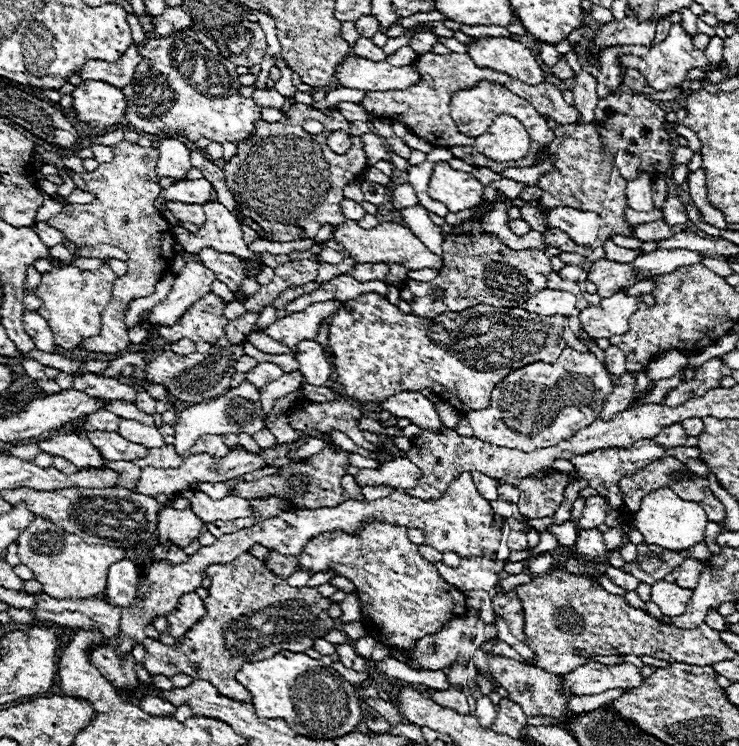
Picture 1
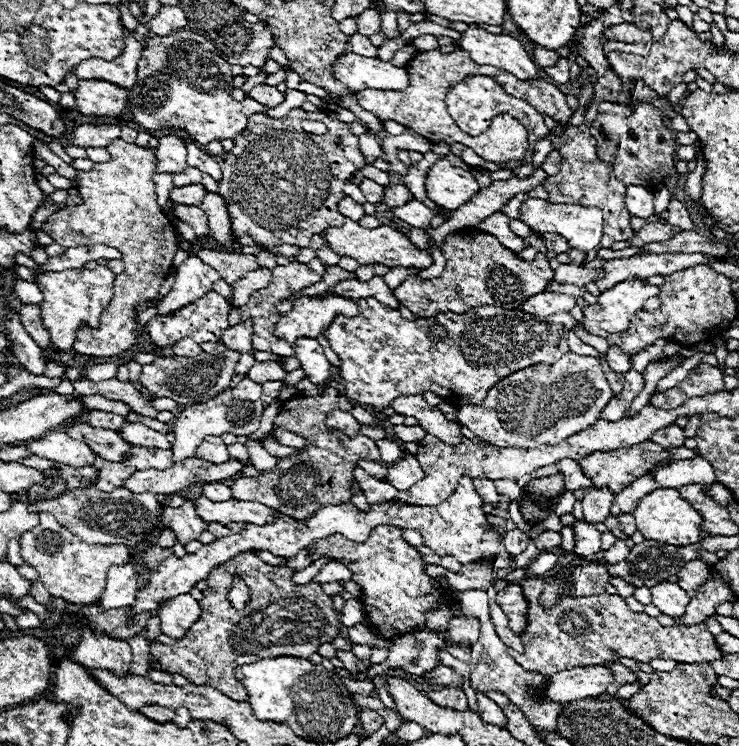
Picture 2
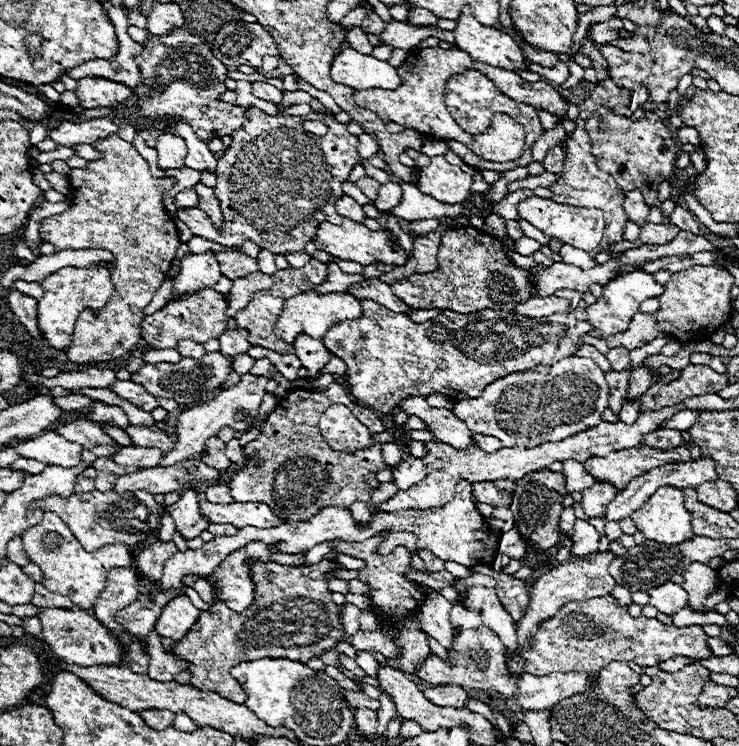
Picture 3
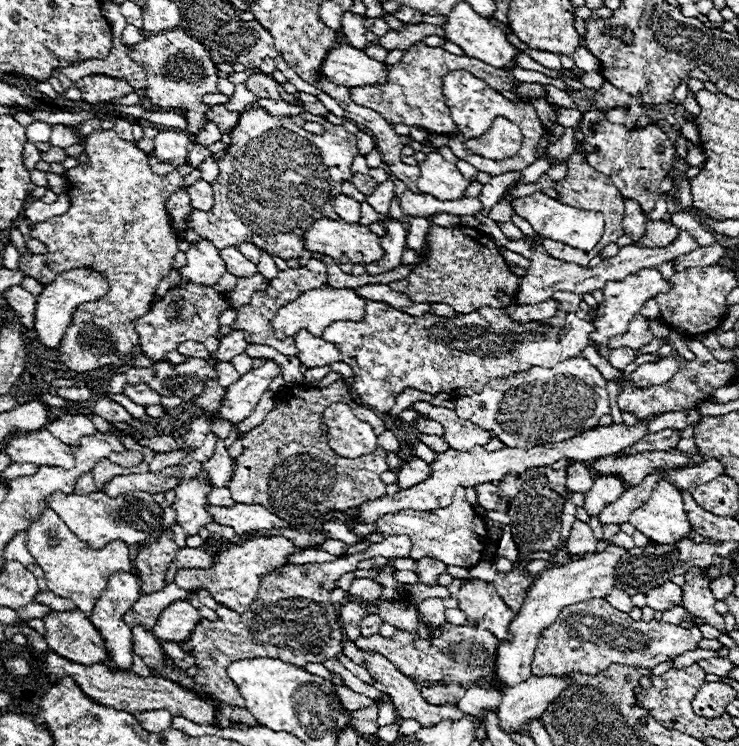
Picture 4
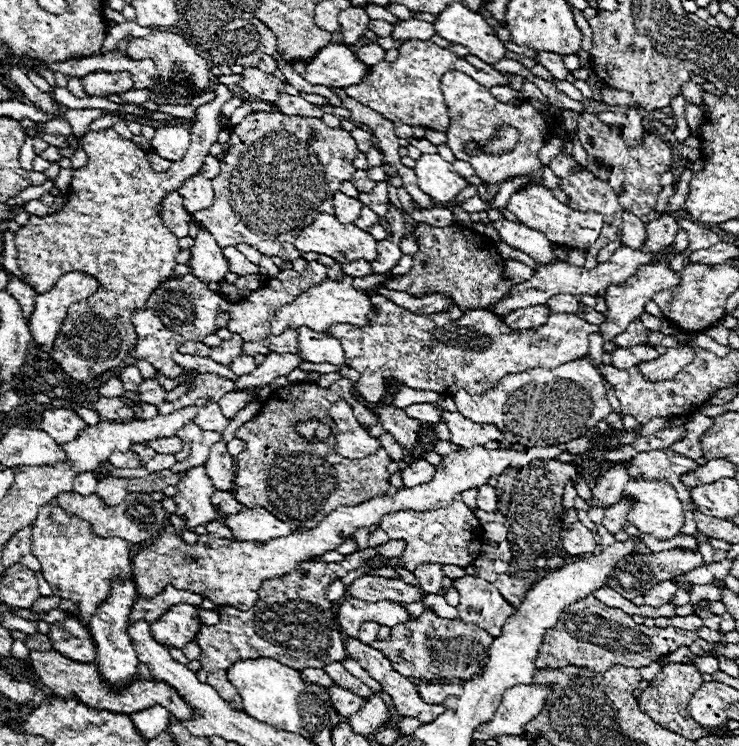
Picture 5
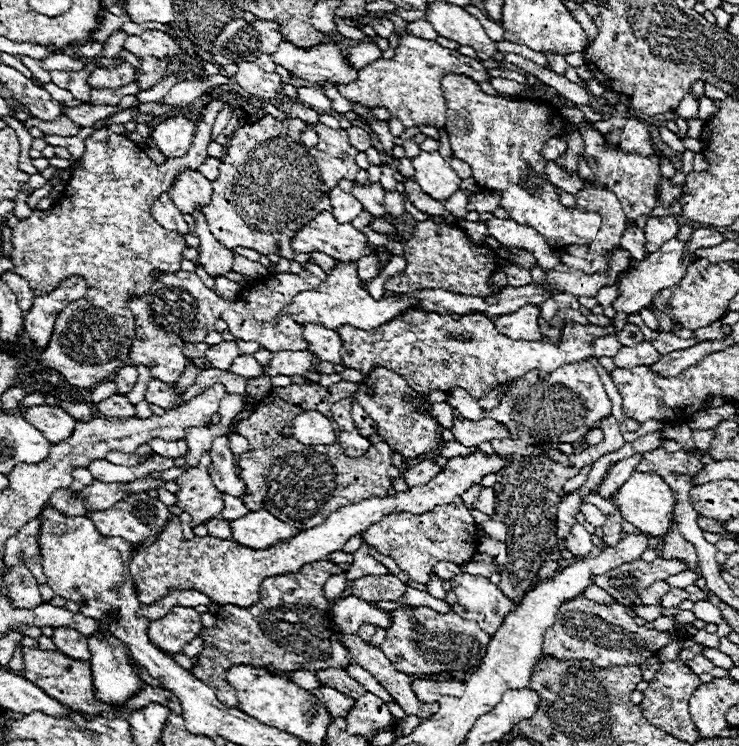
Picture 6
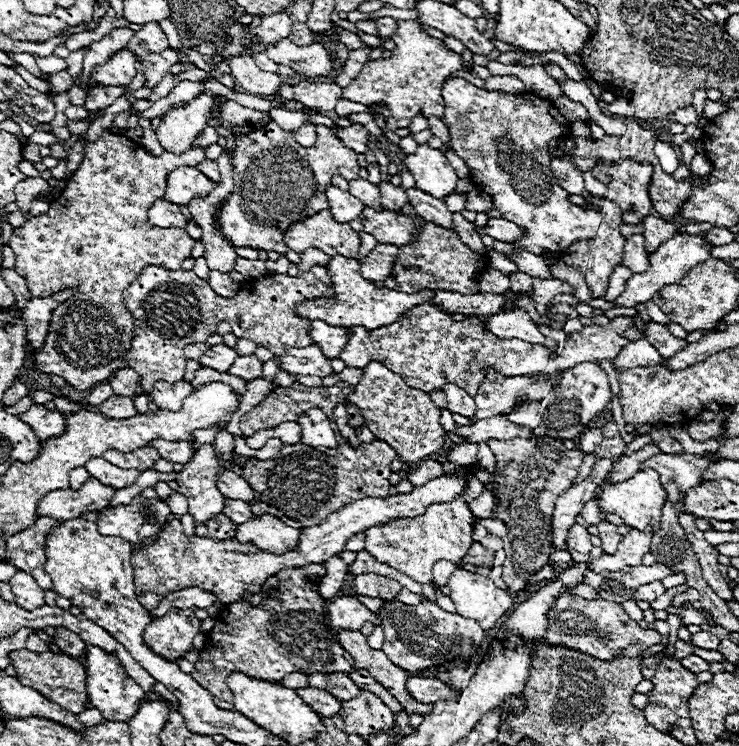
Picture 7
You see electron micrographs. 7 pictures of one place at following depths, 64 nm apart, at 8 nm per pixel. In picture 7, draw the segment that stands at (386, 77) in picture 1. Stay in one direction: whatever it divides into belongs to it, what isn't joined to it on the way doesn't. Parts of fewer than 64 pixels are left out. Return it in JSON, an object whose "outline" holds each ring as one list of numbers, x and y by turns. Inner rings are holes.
{"outline":[[284,38,276,46,268,46,266,54,270,60,276,60,276,64,292,68,306,80,316,80,322,76,332,78,338,74,338,66,334,64,332,54,316,42,308,46,296,46,288,38]]}

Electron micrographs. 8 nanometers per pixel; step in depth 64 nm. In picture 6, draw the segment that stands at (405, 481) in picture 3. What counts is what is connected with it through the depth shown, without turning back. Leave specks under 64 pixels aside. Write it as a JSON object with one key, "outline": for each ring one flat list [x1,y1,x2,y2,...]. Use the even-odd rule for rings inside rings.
{"outline":[[422,460,420,464,408,468,402,478,406,480,406,484,412,488,412,486,422,486,422,484,428,484,436,474,440,472,440,466,430,462,430,460]]}

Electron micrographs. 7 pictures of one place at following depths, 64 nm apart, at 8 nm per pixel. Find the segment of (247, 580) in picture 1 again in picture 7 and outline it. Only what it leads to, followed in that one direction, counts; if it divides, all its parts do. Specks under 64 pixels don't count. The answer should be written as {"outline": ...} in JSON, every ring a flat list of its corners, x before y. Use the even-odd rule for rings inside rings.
{"outline":[[308,564,302,568,286,568,264,582,264,592,276,590,272,598,264,598,260,606,228,604,216,616,216,624,206,632,204,648,192,678,204,684,220,704,220,708,232,710,233,694,226,684,226,674,234,670,248,672,250,676,264,680,282,680,290,672,352,672,352,656,338,644,336,630,330,630,326,600,320,596,320,582,326,576,324,564]]}

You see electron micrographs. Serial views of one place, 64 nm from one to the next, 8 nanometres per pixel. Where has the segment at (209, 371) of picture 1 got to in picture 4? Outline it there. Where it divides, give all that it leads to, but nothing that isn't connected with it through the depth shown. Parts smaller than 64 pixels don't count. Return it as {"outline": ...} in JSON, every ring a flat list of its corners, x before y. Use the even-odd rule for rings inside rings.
{"outline":[[210,356,208,360,204,358,186,358,182,364,168,364,168,362,156,362,154,366,150,368,128,368,126,370,126,380,128,384,146,384,150,390,158,392,160,396,178,396,182,398,184,402,190,402,192,398,200,396,202,390,204,390,204,380,210,378,210,380,218,380,218,372,216,372,216,366,218,360,214,356]]}

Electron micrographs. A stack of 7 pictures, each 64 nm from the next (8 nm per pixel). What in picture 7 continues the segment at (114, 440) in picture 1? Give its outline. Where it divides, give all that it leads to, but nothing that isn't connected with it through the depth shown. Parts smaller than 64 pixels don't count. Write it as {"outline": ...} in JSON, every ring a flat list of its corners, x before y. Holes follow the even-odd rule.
{"outline":[[32,404,28,408,28,412,20,414,20,420,30,424,34,428,36,436,40,436,42,440,62,436,66,432,66,426,68,426,68,420,62,412,48,410,42,404]]}

